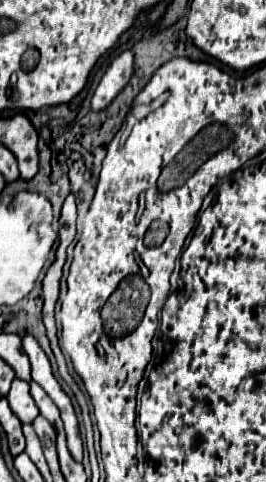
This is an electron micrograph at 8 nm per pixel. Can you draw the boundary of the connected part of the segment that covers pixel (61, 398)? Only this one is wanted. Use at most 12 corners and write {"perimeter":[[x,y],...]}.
{"perimeter":[[32,335],[22,339],[32,363],[32,381],[60,409],[68,449],[82,461],[80,439],[70,397],[52,375],[50,361]]}

